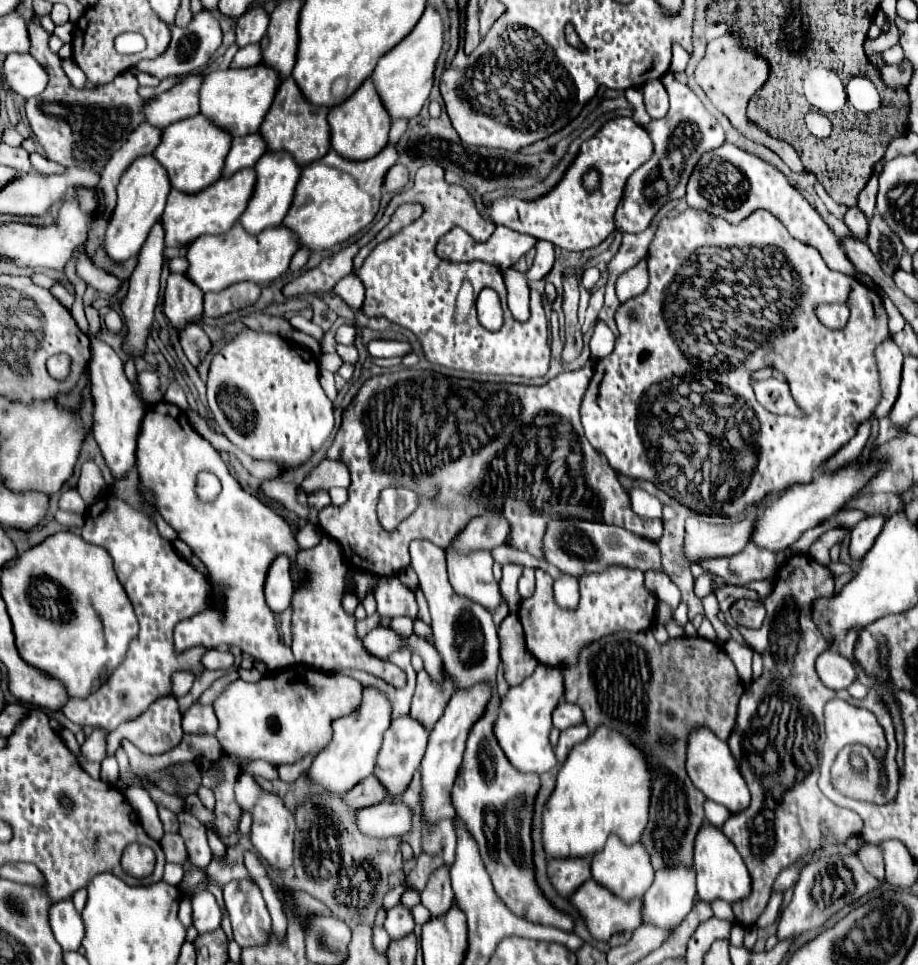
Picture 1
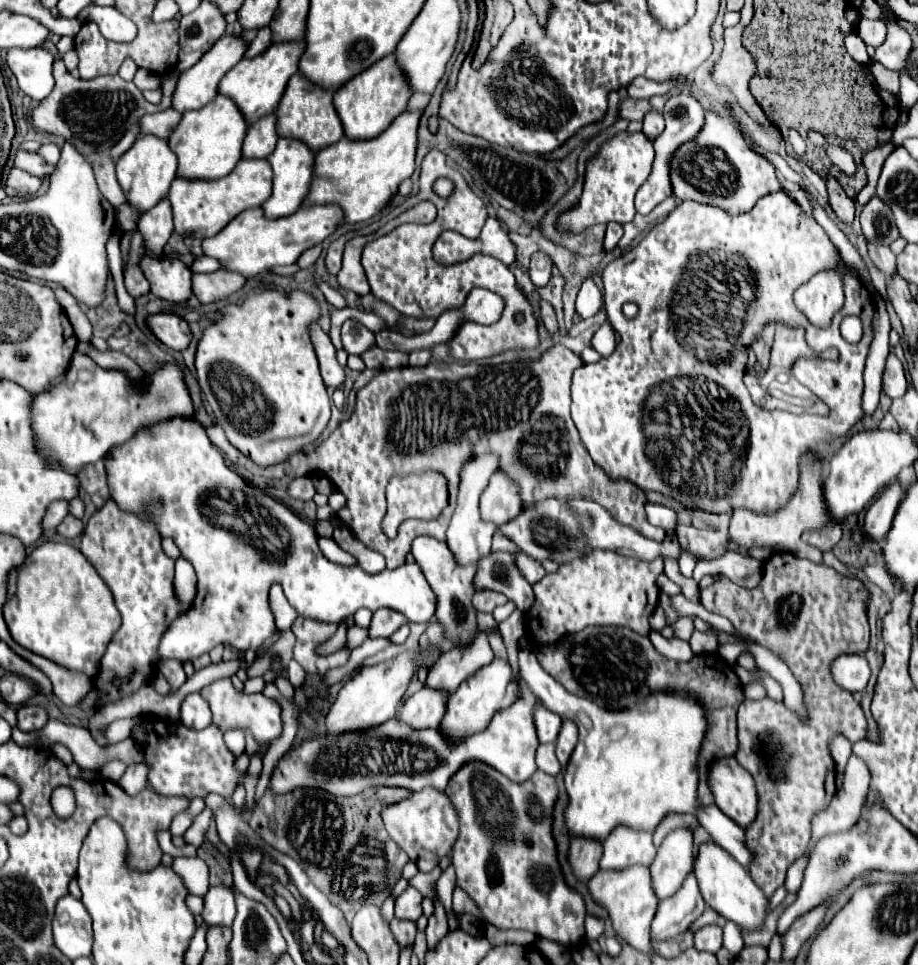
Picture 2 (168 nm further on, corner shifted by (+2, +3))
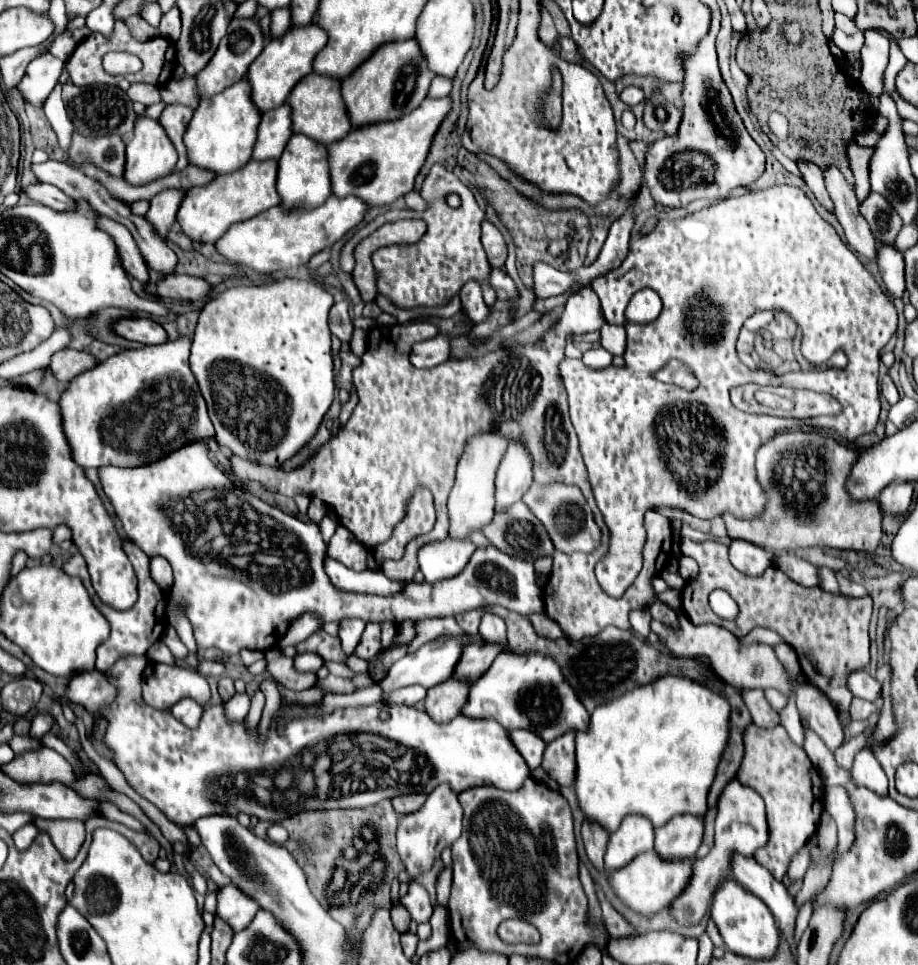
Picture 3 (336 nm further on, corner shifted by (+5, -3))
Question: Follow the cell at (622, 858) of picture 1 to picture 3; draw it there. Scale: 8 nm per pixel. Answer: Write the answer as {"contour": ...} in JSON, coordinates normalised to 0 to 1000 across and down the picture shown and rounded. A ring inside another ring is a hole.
{"contour":[[[683,845],[674,859],[663,867],[659,884],[659,901],[670,903],[690,892],[696,884],[711,880],[714,857],[705,847]]]}

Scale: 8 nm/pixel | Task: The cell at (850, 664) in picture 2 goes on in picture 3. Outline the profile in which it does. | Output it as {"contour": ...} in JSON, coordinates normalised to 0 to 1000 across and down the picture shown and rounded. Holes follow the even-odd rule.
{"contour":[[[931,695],[925,699],[925,714],[931,722],[953,728],[960,722],[960,708],[951,704],[944,695]]]}

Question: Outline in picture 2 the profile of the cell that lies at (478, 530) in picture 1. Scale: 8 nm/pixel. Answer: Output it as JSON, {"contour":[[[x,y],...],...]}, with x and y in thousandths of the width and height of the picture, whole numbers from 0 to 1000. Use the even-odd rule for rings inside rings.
{"contour":[[[547,488],[538,490],[523,515],[523,534],[529,538],[529,542],[547,546],[549,542],[556,542],[564,532],[566,532],[564,503],[558,501]]]}

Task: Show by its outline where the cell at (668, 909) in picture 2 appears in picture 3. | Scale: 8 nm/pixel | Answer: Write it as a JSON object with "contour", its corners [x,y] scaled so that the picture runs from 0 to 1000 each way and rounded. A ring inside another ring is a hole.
{"contour":[[[796,809],[781,834],[781,851],[779,851],[779,874],[775,878],[775,884],[768,890],[757,892],[755,896],[755,909],[748,917],[748,921],[731,936],[733,950],[742,954],[742,959],[759,959],[766,948],[770,938],[777,932],[777,925],[785,913],[785,907],[790,907],[796,898],[796,886],[820,886],[825,880],[833,878],[838,872],[838,855],[833,847],[833,832],[829,824],[812,813],[805,813],[805,809]]]}

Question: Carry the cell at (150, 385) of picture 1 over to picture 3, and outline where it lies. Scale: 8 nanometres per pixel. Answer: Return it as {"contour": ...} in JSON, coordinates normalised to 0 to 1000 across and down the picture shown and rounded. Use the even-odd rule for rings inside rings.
{"contour":[[[69,362],[62,364],[56,370],[56,387],[62,395],[66,397],[75,397],[82,389],[99,382],[106,378],[106,374],[101,372],[101,368],[93,366],[93,364],[82,364],[82,362]]]}

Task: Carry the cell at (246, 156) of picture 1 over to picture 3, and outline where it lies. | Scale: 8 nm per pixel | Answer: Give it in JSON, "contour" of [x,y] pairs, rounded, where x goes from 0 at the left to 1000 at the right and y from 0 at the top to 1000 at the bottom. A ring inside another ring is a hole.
{"contour":[[[308,107],[306,111],[300,111],[295,115],[289,115],[284,130],[282,130],[280,148],[276,154],[276,165],[278,167],[304,165],[317,140],[319,140],[319,136],[317,136],[313,107]]]}

